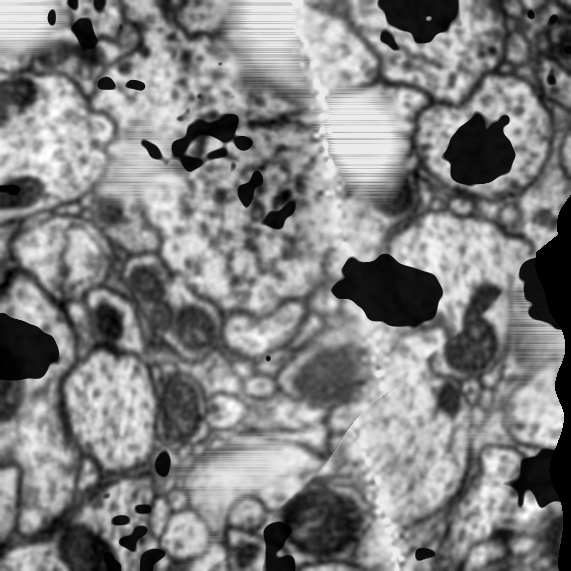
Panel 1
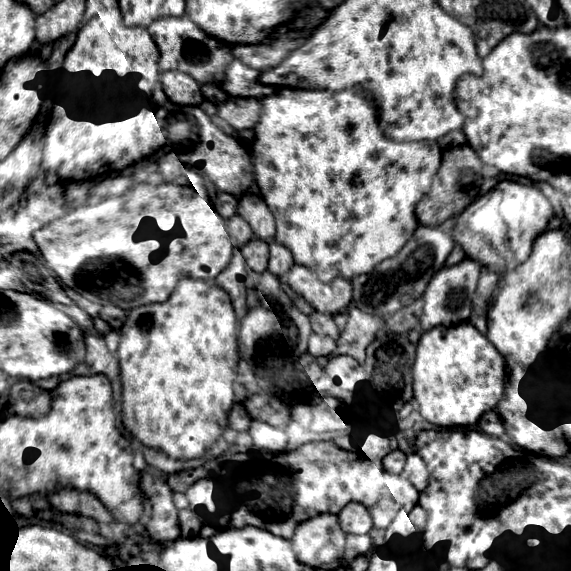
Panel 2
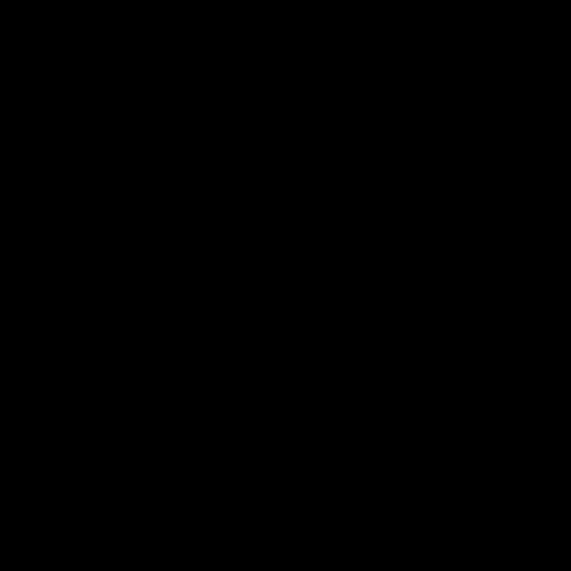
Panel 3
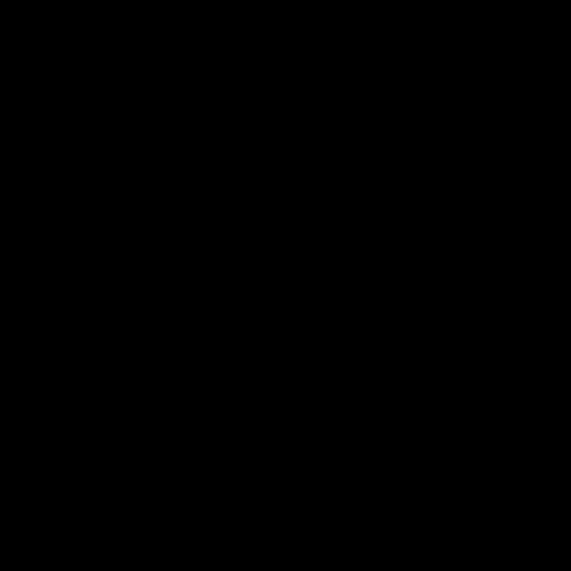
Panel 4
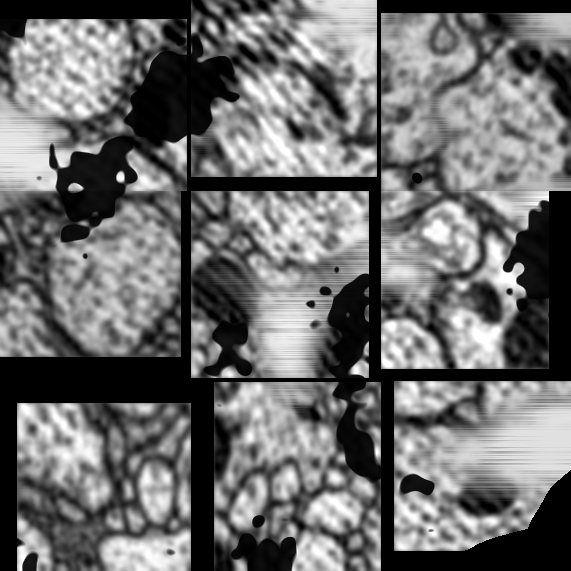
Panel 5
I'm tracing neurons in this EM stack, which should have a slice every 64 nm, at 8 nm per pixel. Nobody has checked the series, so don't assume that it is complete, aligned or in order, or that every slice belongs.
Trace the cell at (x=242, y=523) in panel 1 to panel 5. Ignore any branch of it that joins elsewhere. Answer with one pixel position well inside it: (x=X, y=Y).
(x=287, y=484)

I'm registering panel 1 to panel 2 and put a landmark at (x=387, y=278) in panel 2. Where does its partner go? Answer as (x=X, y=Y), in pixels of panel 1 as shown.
(x=182, y=307)

